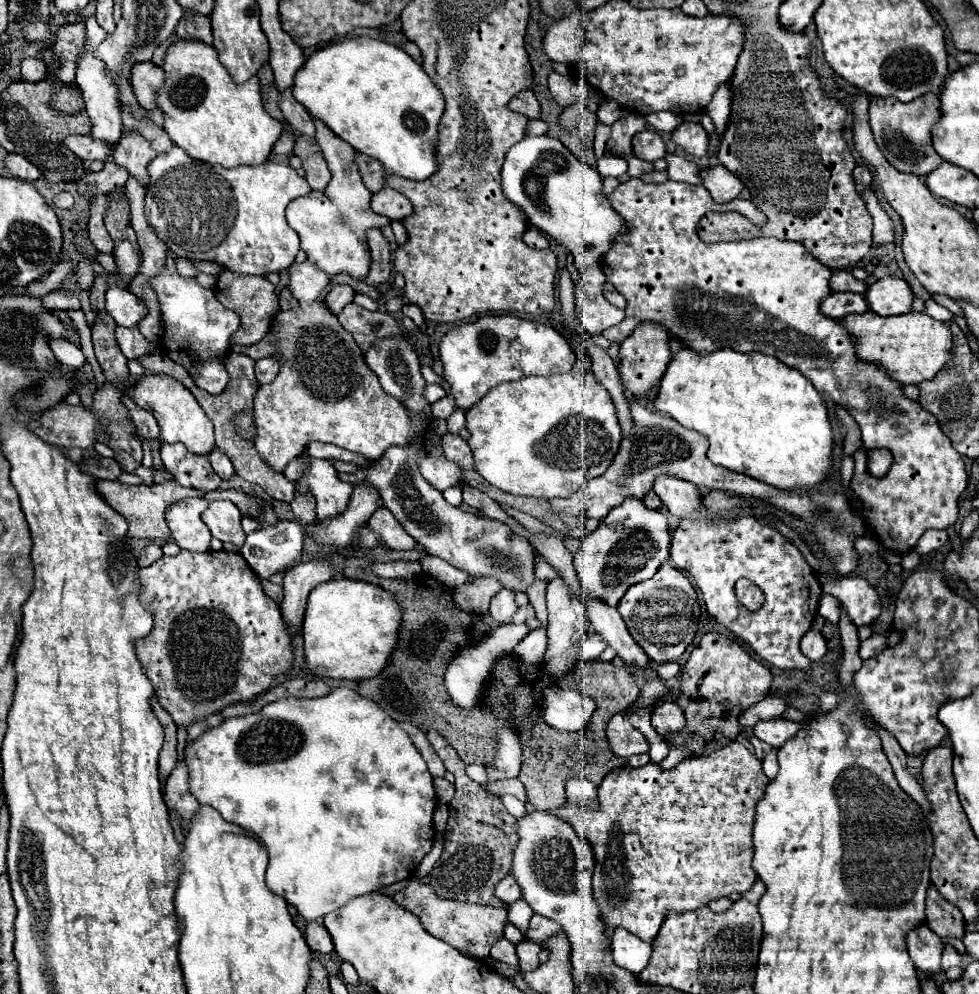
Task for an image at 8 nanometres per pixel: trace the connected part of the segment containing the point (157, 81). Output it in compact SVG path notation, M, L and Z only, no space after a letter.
M136 63L132 67L132 89L138 99L138 103L152 115L154 111L160 111L156 107L156 93L164 85L164 71L156 67L154 63Z

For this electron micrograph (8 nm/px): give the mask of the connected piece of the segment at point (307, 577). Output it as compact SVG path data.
M328 561L296 563L284 573L284 601L280 603L280 611L290 637L294 637L302 629L308 593L330 577L332 567Z

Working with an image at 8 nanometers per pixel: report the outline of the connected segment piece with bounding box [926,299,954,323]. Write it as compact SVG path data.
M928 299L926 301L926 313L930 315L930 317L934 317L934 319L940 319L940 321L954 321L954 315L946 309L946 307L942 307L942 305L938 305L934 299Z

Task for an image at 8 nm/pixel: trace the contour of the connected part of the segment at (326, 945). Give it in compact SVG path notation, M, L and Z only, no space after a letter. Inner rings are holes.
M310 921L310 923L306 925L304 937L306 937L308 947L310 947L312 951L316 951L316 953L332 953L332 949L334 949L332 939L330 939L330 935L328 935L328 931L326 931L326 927L324 927L322 923Z

